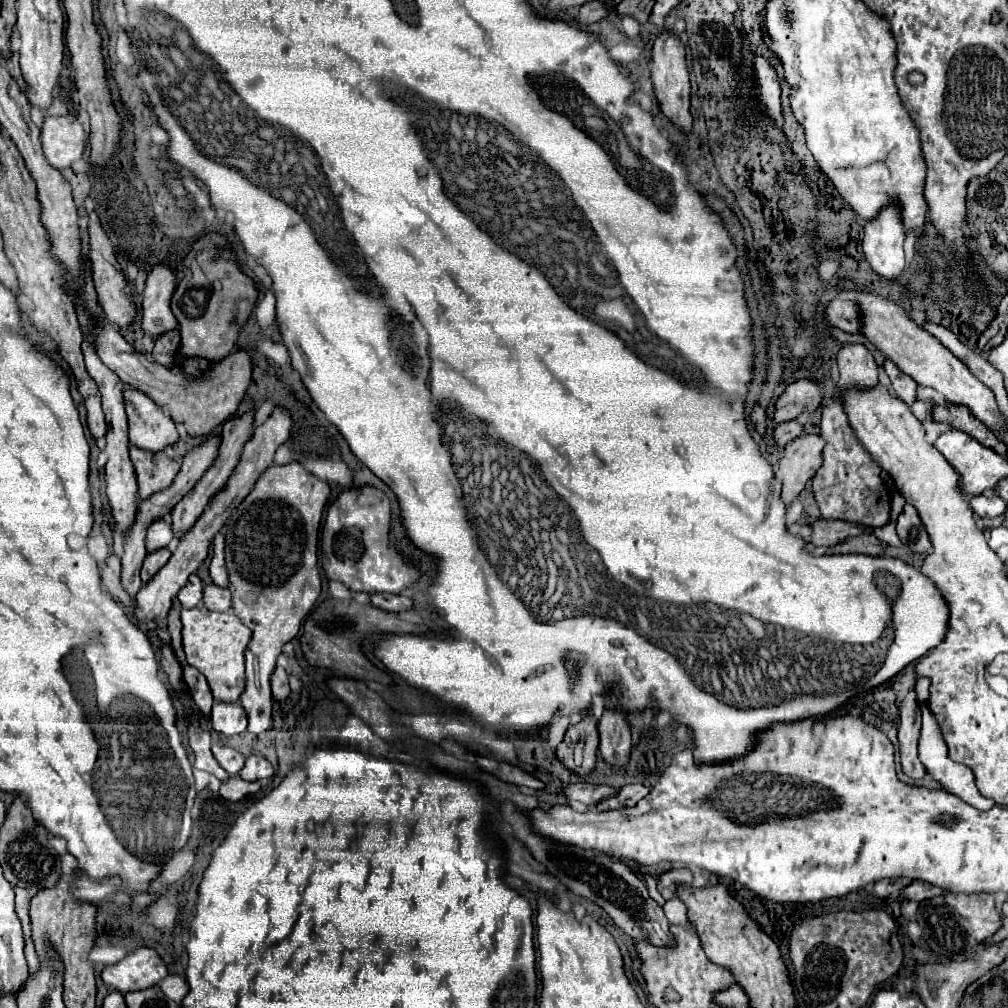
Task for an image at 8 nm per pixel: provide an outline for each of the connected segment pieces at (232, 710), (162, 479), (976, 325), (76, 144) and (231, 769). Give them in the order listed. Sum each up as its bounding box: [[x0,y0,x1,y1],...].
[[210,702,248,736],[130,446,180,500],[972,306,996,334],[40,116,88,170],[212,744,244,776]]

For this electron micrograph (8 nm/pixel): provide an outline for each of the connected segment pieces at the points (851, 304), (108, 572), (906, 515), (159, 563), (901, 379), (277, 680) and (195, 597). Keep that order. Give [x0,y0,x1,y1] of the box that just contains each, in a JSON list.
[[828,292,862,334],[102,554,136,608],[898,504,932,552],[142,548,170,584],[884,360,918,404],[272,666,290,700],[178,574,204,608]]

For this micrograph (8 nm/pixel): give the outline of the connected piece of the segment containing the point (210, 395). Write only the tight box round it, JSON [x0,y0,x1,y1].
[78,308,252,436]

